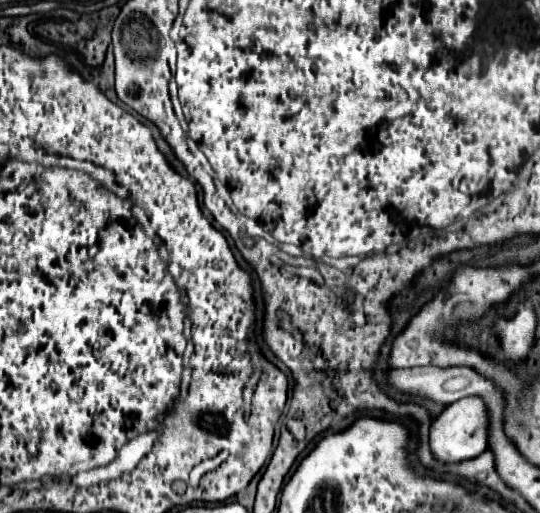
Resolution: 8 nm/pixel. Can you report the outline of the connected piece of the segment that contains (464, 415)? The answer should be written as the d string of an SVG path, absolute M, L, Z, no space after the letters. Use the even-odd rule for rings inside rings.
M467 396L447 406L431 424L429 444L433 456L443 462L459 462L479 456L489 446L489 414L481 396Z

